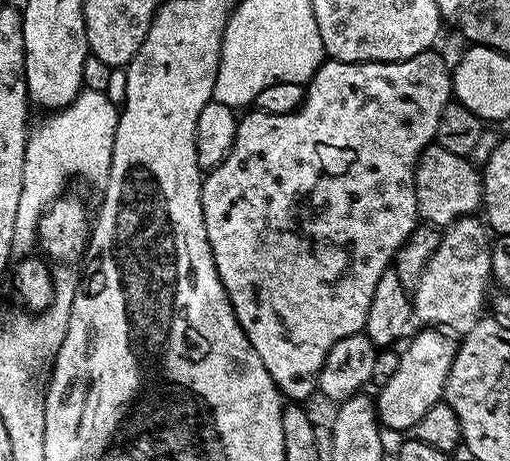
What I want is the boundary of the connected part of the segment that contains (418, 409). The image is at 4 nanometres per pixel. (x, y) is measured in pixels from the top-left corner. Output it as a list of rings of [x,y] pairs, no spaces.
[[[415,331],[409,337],[410,345],[401,349],[400,366],[396,366],[396,374],[392,374],[392,378],[381,385],[379,392],[382,393],[376,396],[378,419],[383,429],[391,428],[394,432],[402,432],[405,428],[406,431],[413,430],[420,418],[424,418],[424,414],[428,414],[428,410],[432,410],[432,406],[443,399],[456,344],[450,341],[453,339],[445,331],[422,331],[426,332]]]

